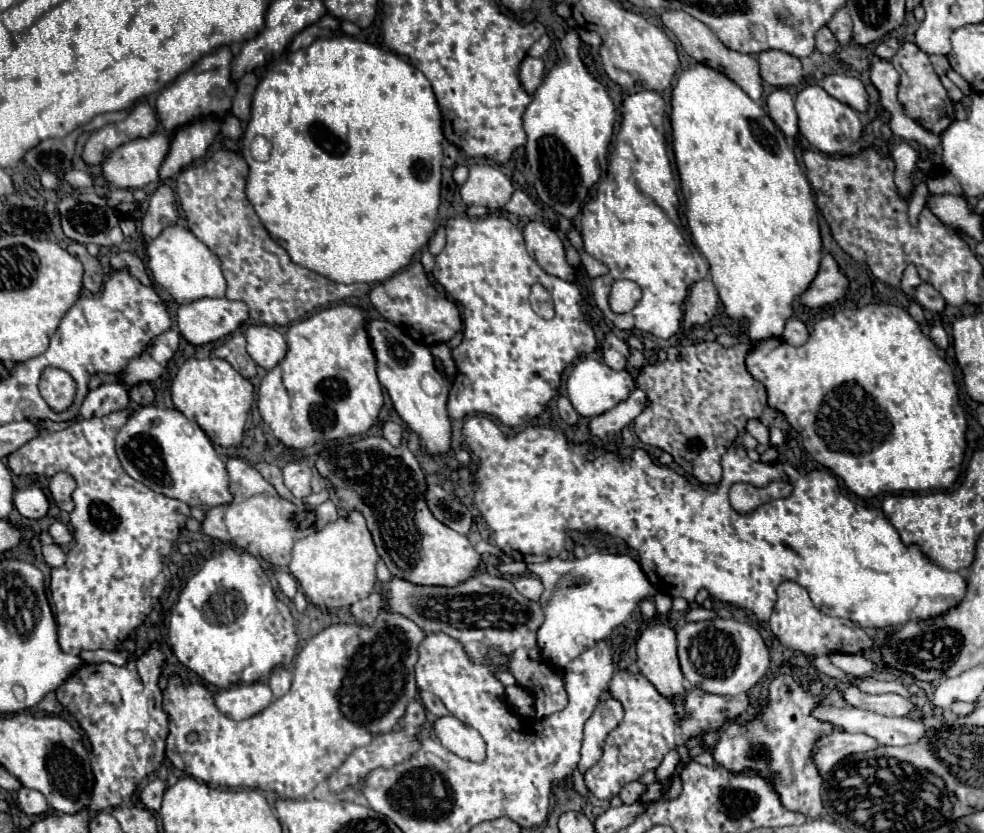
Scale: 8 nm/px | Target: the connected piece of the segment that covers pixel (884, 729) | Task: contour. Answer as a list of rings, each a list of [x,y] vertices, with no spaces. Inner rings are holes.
[[[835,688],[831,691],[824,696],[820,706],[814,710],[814,716],[818,720],[832,722],[834,726],[844,728],[846,732],[862,732],[862,734],[874,736],[884,746],[906,746],[906,744],[912,744],[912,742],[920,740],[920,736],[924,736],[924,732],[926,732],[926,726],[924,726],[922,718],[914,718],[914,716],[890,718],[890,716],[880,716],[880,714],[874,714],[874,712],[868,712],[868,710],[852,708],[844,701],[843,689]]]

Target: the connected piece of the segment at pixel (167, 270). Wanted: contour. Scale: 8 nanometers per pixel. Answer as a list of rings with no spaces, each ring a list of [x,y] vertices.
[[[172,224],[164,228],[156,240],[146,244],[146,258],[154,282],[160,284],[160,288],[166,290],[178,304],[190,304],[200,298],[222,298],[226,294],[226,280],[222,276],[218,256],[186,226]]]

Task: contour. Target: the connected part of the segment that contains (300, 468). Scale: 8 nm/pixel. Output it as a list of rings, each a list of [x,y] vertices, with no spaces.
[[[290,462],[282,468],[284,474],[284,484],[288,486],[288,490],[296,496],[296,498],[306,498],[312,490],[310,490],[310,478],[312,472],[308,466],[300,464],[300,462]]]

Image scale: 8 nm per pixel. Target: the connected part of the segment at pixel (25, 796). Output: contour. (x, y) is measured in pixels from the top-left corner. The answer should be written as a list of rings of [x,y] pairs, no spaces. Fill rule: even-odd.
[[[24,786],[18,790],[18,804],[28,816],[40,816],[48,810],[46,798],[40,792],[32,788],[24,788]]]

